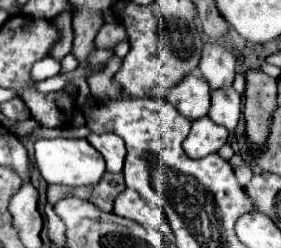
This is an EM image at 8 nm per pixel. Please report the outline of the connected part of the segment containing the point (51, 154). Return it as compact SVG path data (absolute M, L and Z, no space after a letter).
M40 139L34 143L34 147L36 147L36 165L40 169L40 175L48 183L70 187L94 185L106 171L102 155L86 139Z

